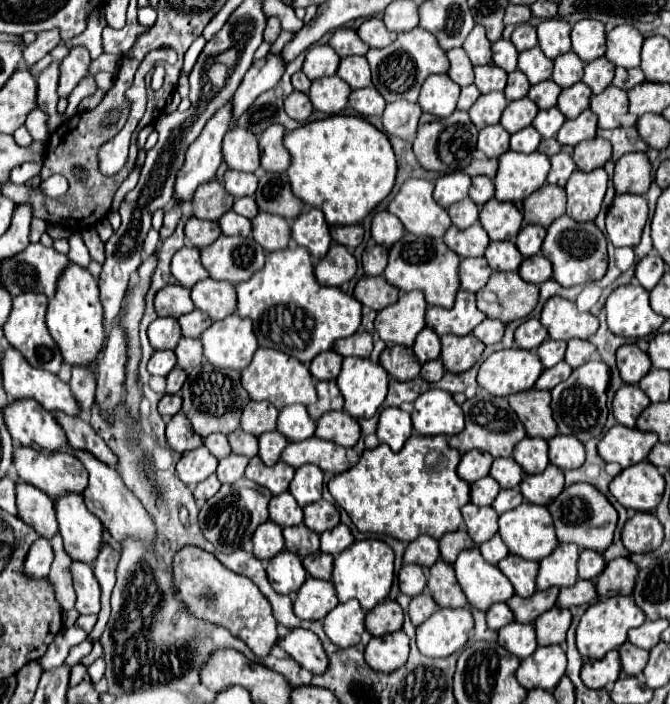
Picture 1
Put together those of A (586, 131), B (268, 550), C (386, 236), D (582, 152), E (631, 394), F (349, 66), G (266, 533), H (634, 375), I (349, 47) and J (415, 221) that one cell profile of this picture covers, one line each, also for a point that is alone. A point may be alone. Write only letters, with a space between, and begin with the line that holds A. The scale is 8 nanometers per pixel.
A
B G
C
D
E
F
H
I
J

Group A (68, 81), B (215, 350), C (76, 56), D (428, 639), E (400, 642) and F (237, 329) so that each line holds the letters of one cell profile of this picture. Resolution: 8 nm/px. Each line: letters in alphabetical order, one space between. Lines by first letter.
A C
B F
D
E

